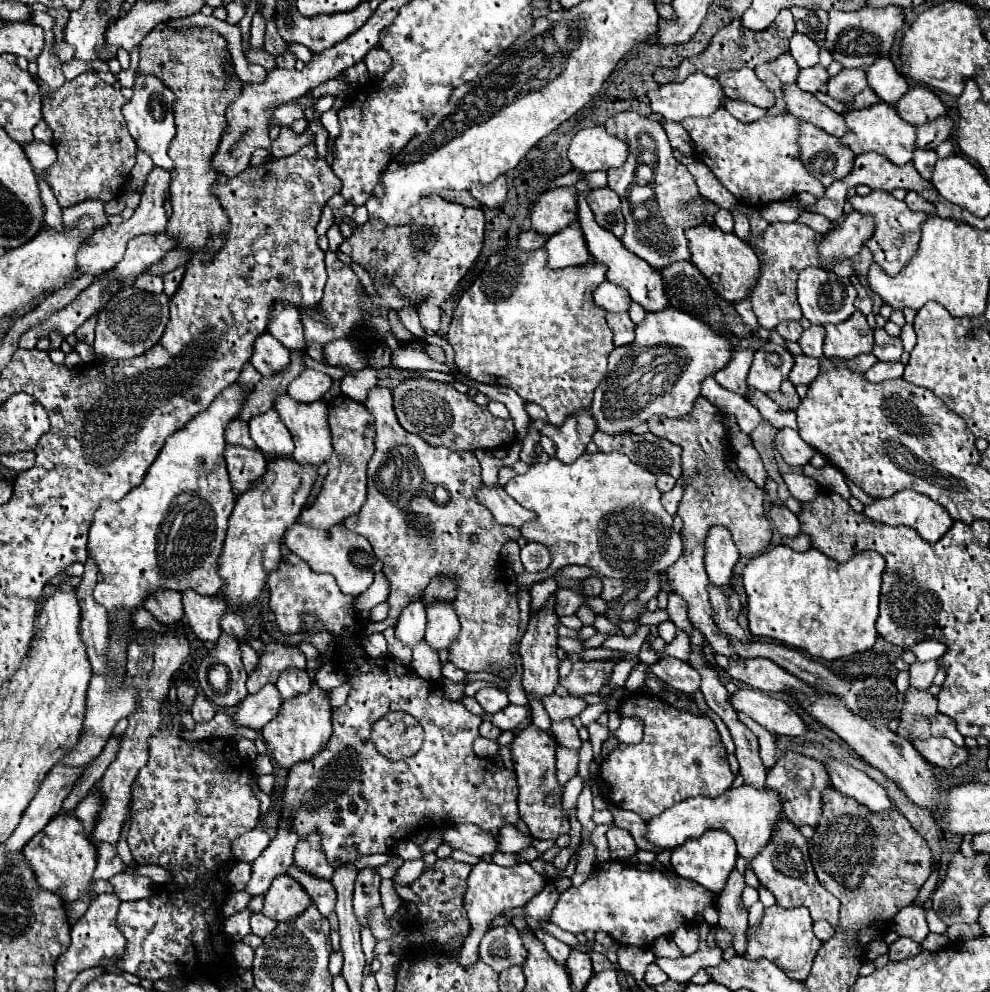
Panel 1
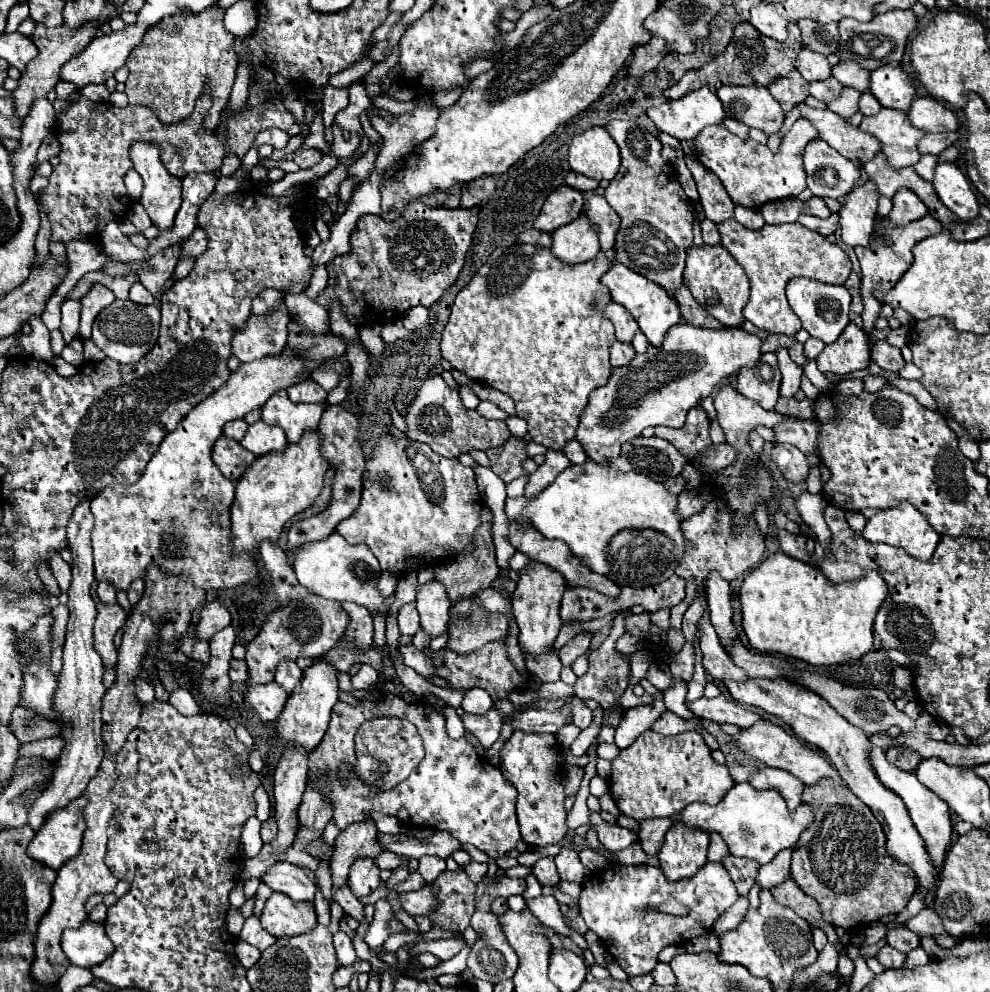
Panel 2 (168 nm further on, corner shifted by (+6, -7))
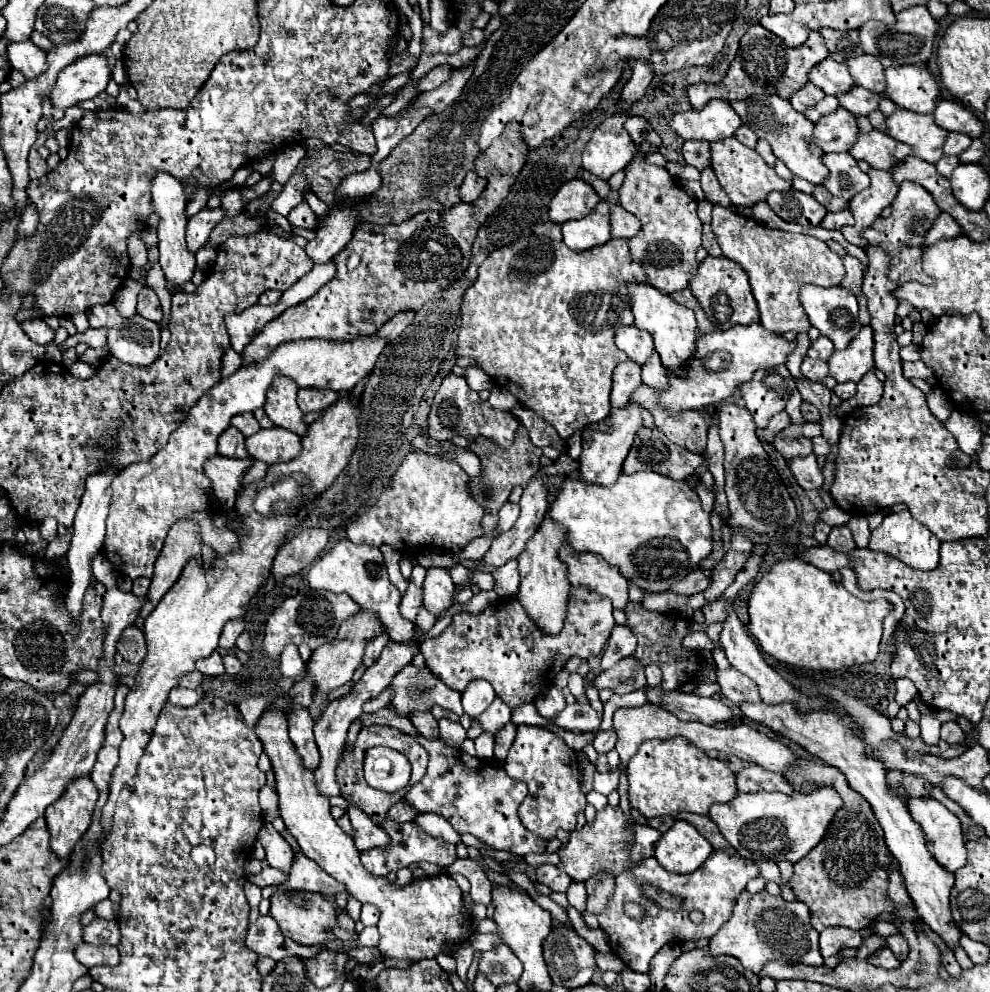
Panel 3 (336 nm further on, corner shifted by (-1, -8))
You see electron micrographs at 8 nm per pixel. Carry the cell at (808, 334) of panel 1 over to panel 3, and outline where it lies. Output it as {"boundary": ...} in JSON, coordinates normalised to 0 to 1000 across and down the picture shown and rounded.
{"boundary":[[[827,339],[823,345],[819,345],[819,351],[817,351],[815,359],[817,359],[817,361],[835,363],[839,355],[841,355],[841,345],[839,345],[835,339]]]}

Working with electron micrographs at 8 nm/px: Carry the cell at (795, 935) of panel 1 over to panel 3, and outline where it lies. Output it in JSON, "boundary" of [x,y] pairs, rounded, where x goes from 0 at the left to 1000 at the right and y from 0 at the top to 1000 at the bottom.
{"boundary":[[[773,897],[767,901],[753,899],[748,905],[744,905],[738,927],[732,929],[732,933],[728,933],[718,946],[716,958],[720,964],[742,964],[761,982],[767,982],[779,968],[831,974],[831,964],[827,960],[827,940],[817,929],[817,915],[811,909],[795,909],[789,903],[779,903]]]}

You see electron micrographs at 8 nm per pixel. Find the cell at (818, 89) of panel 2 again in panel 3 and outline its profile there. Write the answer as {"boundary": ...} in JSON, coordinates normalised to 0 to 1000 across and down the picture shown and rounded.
{"boundary":[[[862,87],[858,93],[852,93],[845,97],[847,105],[862,113],[862,115],[878,115],[882,111],[886,111],[886,103],[890,101],[890,95],[882,95],[870,87]]]}

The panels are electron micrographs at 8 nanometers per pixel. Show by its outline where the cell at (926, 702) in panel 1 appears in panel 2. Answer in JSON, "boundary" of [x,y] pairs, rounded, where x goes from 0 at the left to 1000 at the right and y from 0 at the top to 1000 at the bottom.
{"boundary":[[[899,753],[895,757],[895,765],[903,771],[907,771],[907,775],[917,775],[923,779],[923,775],[927,773],[927,767],[929,767],[929,761],[927,759],[921,759],[913,753]]]}

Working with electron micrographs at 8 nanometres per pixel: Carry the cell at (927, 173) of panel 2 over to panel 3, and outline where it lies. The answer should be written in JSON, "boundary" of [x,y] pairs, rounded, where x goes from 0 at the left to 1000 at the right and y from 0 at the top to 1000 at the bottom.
{"boundary":[[[953,157],[953,159],[944,165],[944,169],[946,169],[946,173],[948,173],[951,177],[959,179],[961,173],[963,173],[963,169],[965,169],[967,165],[969,165],[969,157]]]}

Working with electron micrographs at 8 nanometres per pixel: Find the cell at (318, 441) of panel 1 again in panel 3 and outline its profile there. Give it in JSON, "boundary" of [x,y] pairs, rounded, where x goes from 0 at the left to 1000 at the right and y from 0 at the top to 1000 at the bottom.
{"boundary":[[[280,381],[280,385],[276,385],[270,397],[268,415],[278,429],[292,431],[302,440],[312,431],[308,417],[300,409],[300,387],[292,385],[292,381]]]}

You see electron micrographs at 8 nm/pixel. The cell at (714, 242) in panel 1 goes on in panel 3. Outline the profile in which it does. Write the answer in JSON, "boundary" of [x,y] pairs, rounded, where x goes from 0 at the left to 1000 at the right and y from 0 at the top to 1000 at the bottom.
{"boundary":[[[714,258],[704,268],[702,276],[698,276],[696,290],[704,298],[704,302],[710,308],[714,321],[724,331],[732,333],[732,331],[740,331],[744,327],[767,325],[767,321],[765,321],[765,306],[763,306],[763,300],[759,296],[755,274],[744,264],[740,264],[740,262],[732,260],[732,258],[728,258],[728,260]]]}

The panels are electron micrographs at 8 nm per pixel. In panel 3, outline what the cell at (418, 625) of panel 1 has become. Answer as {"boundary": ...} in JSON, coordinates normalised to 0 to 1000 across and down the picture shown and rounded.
{"boundary":[[[413,589],[411,597],[407,599],[407,605],[405,605],[405,621],[419,627],[421,617],[425,615],[425,611],[427,611],[427,595]]]}

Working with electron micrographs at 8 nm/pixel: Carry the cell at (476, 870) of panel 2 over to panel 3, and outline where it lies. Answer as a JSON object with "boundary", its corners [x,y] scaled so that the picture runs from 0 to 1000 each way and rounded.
{"boundary":[[[476,865],[460,867],[452,877],[468,881],[476,889],[474,901],[478,903],[480,909],[488,909],[488,911],[496,909],[496,887],[492,885],[490,877],[482,869],[478,869]]]}

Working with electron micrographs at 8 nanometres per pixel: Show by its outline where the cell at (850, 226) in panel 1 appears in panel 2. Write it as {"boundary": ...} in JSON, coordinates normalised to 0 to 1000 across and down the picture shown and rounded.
{"boundary":[[[875,182],[873,186],[865,189],[861,195],[853,199],[853,207],[848,209],[848,229],[851,229],[851,243],[859,249],[879,245],[885,213],[887,213],[887,191],[883,182]]]}

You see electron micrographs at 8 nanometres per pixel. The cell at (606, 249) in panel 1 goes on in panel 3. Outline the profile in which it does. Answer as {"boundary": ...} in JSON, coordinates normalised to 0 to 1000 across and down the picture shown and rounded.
{"boundary":[[[635,284],[635,298],[637,298],[637,313],[641,319],[641,329],[647,333],[654,333],[660,339],[662,353],[668,359],[668,365],[672,371],[686,371],[690,369],[700,353],[702,353],[702,341],[704,341],[704,327],[700,313],[684,306],[678,298],[668,296],[664,290],[656,286]]]}

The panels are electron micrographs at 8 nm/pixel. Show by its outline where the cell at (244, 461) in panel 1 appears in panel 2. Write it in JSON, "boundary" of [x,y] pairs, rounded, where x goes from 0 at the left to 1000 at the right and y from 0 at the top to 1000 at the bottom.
{"boundary":[[[226,439],[216,447],[216,453],[214,453],[214,465],[232,485],[240,485],[244,477],[255,469],[257,463],[259,461],[246,451],[242,451],[240,445],[232,445]]]}

